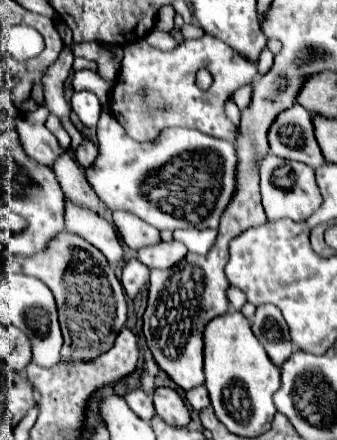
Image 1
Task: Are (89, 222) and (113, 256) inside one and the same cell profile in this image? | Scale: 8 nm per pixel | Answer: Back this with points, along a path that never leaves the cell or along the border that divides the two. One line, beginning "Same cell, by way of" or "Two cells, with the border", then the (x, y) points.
Same cell, by way of (100, 239)

